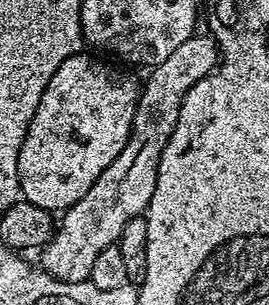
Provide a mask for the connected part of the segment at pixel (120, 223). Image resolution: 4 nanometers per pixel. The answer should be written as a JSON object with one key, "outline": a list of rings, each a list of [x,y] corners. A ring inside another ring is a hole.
{"outline":[[[194,33],[179,45],[179,49],[175,49],[175,53],[171,53],[171,57],[167,57],[167,61],[148,72],[149,80],[143,83],[137,96],[133,134],[127,145],[123,145],[123,153],[119,153],[119,157],[99,173],[91,189],[87,189],[87,193],[83,193],[83,197],[60,216],[59,230],[54,232],[48,244],[40,248],[40,270],[65,283],[86,282],[99,253],[119,243],[127,221],[148,212],[157,184],[159,161],[163,157],[163,149],[167,149],[171,133],[175,133],[185,94],[204,75],[210,75],[218,62],[218,44],[208,34]]]}

